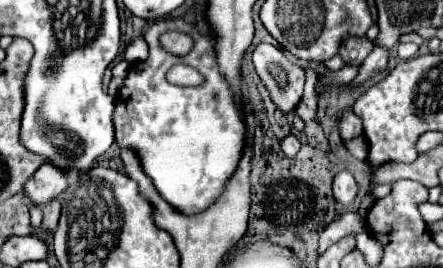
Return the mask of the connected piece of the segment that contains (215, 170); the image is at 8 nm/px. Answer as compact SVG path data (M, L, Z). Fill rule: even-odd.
M180 19L160 21L160 23L154 23L144 33L144 39L150 45L150 57L142 63L134 63L130 67L126 83L116 97L116 111L114 111L116 143L120 147L130 147L138 153L144 173L152 179L158 193L172 207L176 207L178 211L182 211L186 215L200 213L222 193L226 181L232 177L232 173L234 173L234 169L236 169L236 165L242 157L242 151L244 151L244 129L246 129L246 125L240 119L238 109L234 107L234 101L230 99L232 93L230 93L230 87L228 87L226 79L218 71L210 39L200 35L194 25L184 23ZM170 29L178 29L180 33L186 33L186 35L192 37L194 45L186 55L178 57L178 55L172 55L166 49L162 49L160 35L170 31ZM176 63L194 67L204 77L204 83L198 85L198 87L178 87L178 85L168 83L166 73Z

